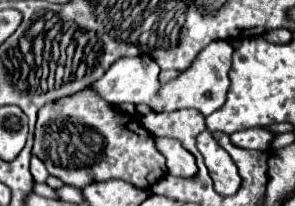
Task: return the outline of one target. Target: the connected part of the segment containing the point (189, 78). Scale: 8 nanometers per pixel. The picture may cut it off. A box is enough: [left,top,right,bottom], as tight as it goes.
[91,40,232,116]

